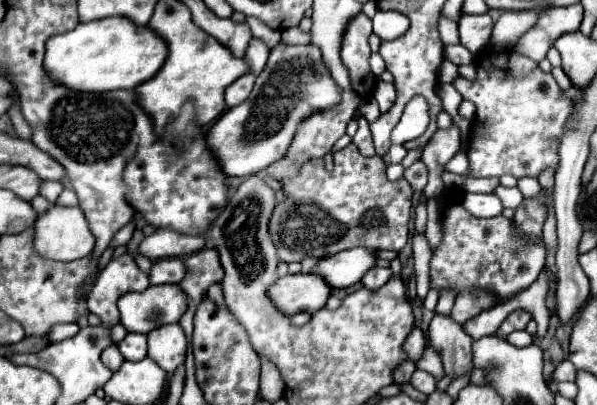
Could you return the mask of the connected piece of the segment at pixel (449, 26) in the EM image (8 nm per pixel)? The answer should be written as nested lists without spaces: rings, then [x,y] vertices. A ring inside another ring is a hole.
[[[439,19],[439,33],[441,33],[441,39],[451,39],[453,45],[459,43],[459,31],[457,31],[457,23],[455,21]]]

